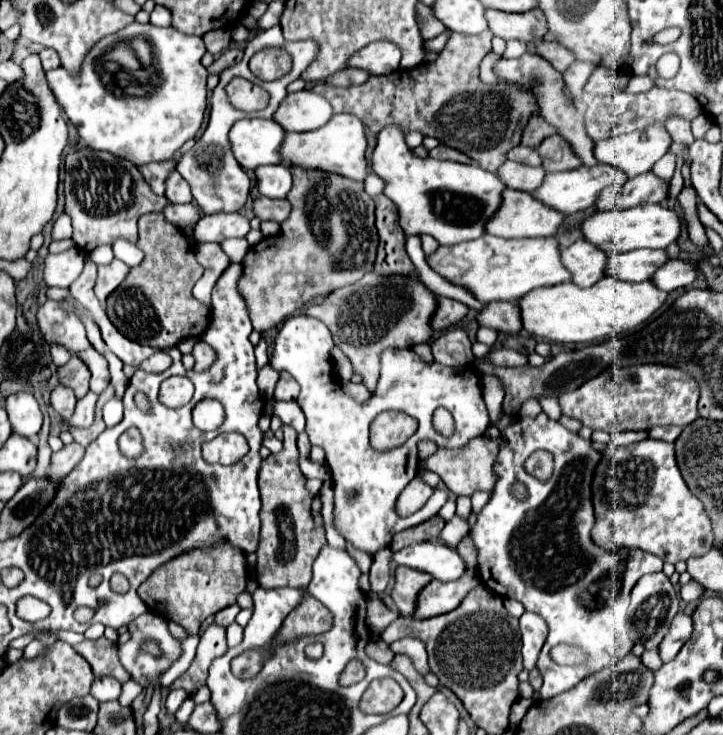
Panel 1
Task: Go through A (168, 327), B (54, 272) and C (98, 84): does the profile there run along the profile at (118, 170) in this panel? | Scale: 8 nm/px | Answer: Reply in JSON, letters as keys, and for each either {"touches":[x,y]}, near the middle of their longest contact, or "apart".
{"A":{"touches":[150,212]},"B":{"touches":[79,248]},"C":{"touches":[113,155]}}

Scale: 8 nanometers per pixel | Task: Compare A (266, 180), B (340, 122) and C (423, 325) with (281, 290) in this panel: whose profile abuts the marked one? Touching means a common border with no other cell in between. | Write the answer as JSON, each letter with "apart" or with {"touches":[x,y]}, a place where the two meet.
{"A":{"touches":[292,181]},"B":{"touches":[326,171]},"C":{"touches":[346,285]}}

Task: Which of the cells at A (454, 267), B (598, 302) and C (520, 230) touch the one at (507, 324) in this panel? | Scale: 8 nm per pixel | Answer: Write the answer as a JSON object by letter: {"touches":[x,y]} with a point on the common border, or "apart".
{"A":{"touches":[502,299]},"B":{"touches":[519,316]},"C":"apart"}

